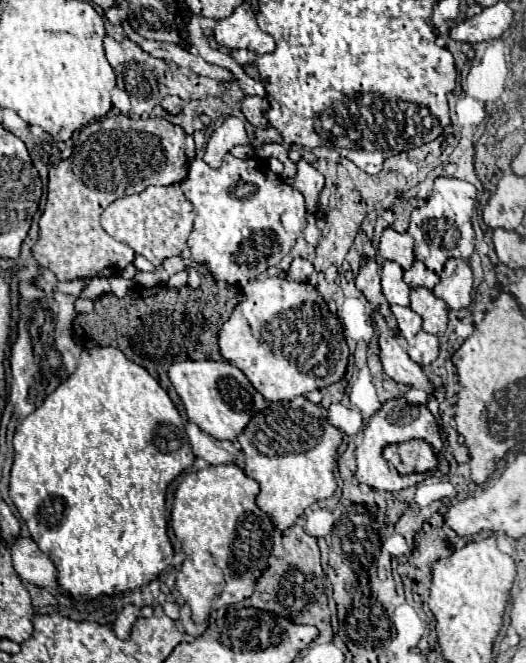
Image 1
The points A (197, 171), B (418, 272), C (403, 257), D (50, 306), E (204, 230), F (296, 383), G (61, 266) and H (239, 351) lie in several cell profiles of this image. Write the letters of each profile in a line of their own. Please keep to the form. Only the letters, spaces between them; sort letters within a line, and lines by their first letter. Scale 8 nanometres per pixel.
A E
B
C
D
F H
G

